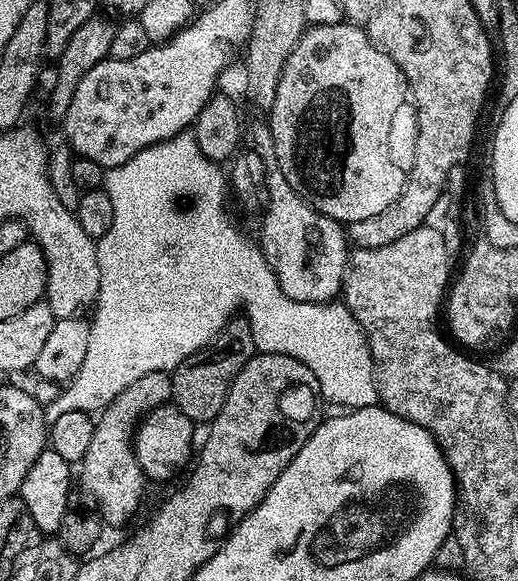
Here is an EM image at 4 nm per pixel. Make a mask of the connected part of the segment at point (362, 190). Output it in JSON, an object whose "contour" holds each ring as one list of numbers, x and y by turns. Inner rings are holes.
{"contour":[[360,24,314,25,306,28,295,43,291,55,283,63,279,87,275,87,275,103,267,110,267,126,274,141,277,165,287,183,298,196,323,216,348,223,371,219,379,211,387,211,405,186,404,168,397,169,389,150,389,132,393,116,407,101,405,73,383,52]]}

